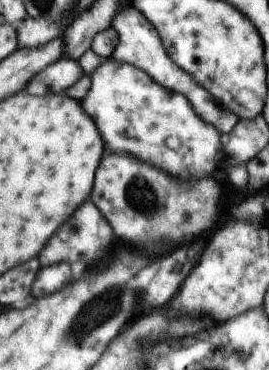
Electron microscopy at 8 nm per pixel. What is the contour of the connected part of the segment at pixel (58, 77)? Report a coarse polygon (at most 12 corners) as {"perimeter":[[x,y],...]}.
{"perimeter":[[61,58],[29,83],[33,95],[61,93],[85,73],[82,60]]}

